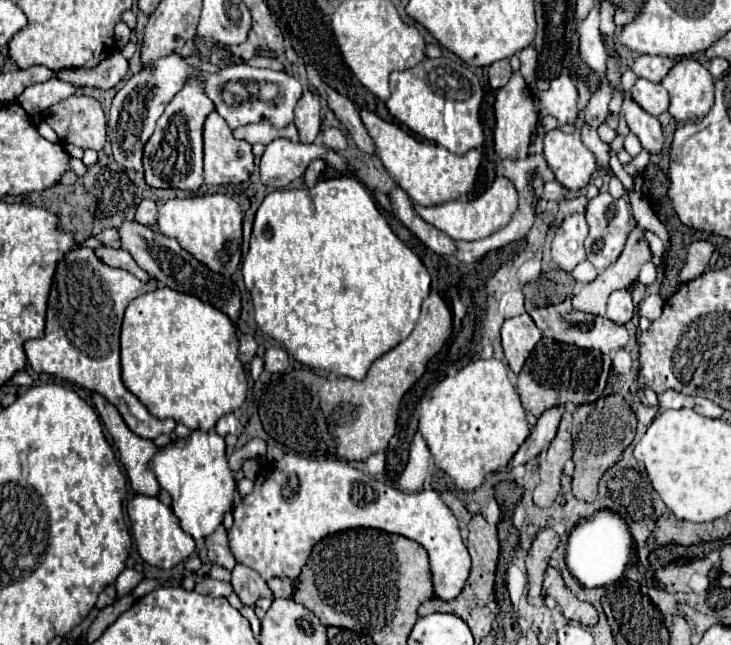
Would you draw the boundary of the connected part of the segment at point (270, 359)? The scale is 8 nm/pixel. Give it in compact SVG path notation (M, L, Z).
M281 346L267 348L263 360L265 360L265 370L267 372L283 372L289 366L289 356L287 356L285 348L281 348Z

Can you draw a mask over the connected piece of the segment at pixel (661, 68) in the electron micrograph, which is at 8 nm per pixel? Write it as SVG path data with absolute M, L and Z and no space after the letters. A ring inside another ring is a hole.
M637 56L631 70L645 80L651 82L661 82L663 76L675 66L675 62L671 58L665 56Z

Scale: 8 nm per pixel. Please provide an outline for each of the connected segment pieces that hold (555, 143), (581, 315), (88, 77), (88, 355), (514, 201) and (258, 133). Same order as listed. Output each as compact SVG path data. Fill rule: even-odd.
M577 82L577 90L579 90L579 104L577 104L577 108L579 108L579 120L575 122L575 132L573 132L573 134L563 134L561 130L551 130L551 132L547 132L545 138L543 138L543 144L545 144L543 156L545 156L547 164L549 164L549 168L553 170L555 180L557 180L563 188L573 190L573 192L585 188L585 186L589 184L593 172L601 170L601 166L597 164L595 154L581 142L581 128L583 128L583 124L585 124L585 114L583 114L583 112L585 112L585 106L589 104L591 92L589 92L589 88L587 88L583 82Z
M571 298L553 304L553 306L545 306L545 308L535 308L529 312L529 316L533 318L533 322L537 324L537 328L543 332L543 336L547 338L555 338L559 342L565 344L573 344L579 348L591 348L591 350L601 350L601 352L611 352L611 350L619 350L629 342L629 332L625 326L611 322L609 318L603 316L593 316L587 312L579 312L571 306ZM613 344L619 344L619 348L613 348Z
M113 52L111 58L105 58L99 66L91 70L59 70L57 78L71 82L75 86L91 86L91 88L113 88L117 86L129 70L129 60L125 60L119 52Z
M75 248L57 266L49 294L45 336L41 340L25 342L27 360L35 372L59 376L87 390L99 392L119 410L129 430L141 438L171 434L175 428L173 418L159 420L151 416L149 410L123 386L121 378L119 334L123 312L133 298L155 288L155 280L147 284L139 282L133 274L119 268L109 268L107 264L99 262L93 250Z
M497 178L491 188L481 194L475 200L467 200L467 198L459 198L447 204L439 204L439 206L415 206L415 212L429 224L433 224L435 228L443 230L449 238L453 240L481 240L491 236L493 232L501 230L503 226L507 226L513 218L513 214L519 208L519 194L513 186L511 180L507 178Z
M265 120L235 128L233 136L237 140L245 140L249 144L263 144L263 146L267 146L275 138L287 138L291 142L299 142L299 134L297 134L297 128L293 124L277 128L277 126L273 126L271 122L265 122Z

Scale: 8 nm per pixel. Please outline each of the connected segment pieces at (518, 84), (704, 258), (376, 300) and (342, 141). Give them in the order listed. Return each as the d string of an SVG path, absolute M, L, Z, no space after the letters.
M513 72L511 80L499 88L495 99L495 153L499 158L511 158L517 160L521 156L527 156L531 134L537 126L537 108L535 98L525 84L521 72Z
M709 240L691 242L689 252L687 252L687 262L683 268L683 282L691 282L705 272L705 268L709 266L709 260L713 256L713 250L715 248Z
M339 176L339 178L331 178L331 180L319 180L319 182L317 182L317 184L315 184L315 186L313 186L313 188L293 188L293 190L275 190L275 192L271 192L271 194L267 194L267 196L265 196L265 200L263 200L263 204L261 204L261 206L259 206L259 210L257 210L257 214L255 214L255 219L254 219L254 223L253 223L253 234L251 234L251 248L249 248L249 254L247 254L247 256L245 256L245 257L244 257L244 259L243 259L243 262L242 262L242 267L241 267L241 272L242 272L242 275L243 275L243 278L244 278L244 284L245 284L245 286L247 286L247 290L249 290L249 294L251 294L251 298L253 298L253 306L255 306L255 320L257 320L257 326L259 326L259 328L261 328L261 330L263 330L263 332L265 332L265 334L267 334L267 336L271 336L271 338L275 338L275 340L277 340L277 342L279 342L279 344L283 344L283 346L285 346L285 348L287 348L287 352L289 352L289 354L291 354L291 356L293 356L293 358L295 358L295 360L297 360L297 362L301 362L301 364L305 364L305 366L309 366L309 368L315 368L315 370L327 370L327 372L335 372L335 374L341 374L341 376L347 376L347 378L353 378L353 380L363 380L363 378L365 378L365 374L367 374L367 370L369 370L369 366L371 366L371 364L373 364L373 362L375 362L375 360L377 360L377 358L379 358L379 356L383 356L383 354L387 354L387 352L389 352L389 350L391 350L391 348L395 348L395 346L397 346L397 344L399 344L399 342L403 342L403 340L405 340L405 338L407 338L407 336L409 336L409 334L411 334L411 332L413 332L413 328L415 328L415 324L417 324L417 318L419 318L419 310L421 310L421 302L423 302L423 300L425 300L425 298L427 298L427 294L429 294L429 292L430 292L430 284L431 284L431 277L430 277L430 274L429 274L429 272L428 272L428 270L427 270L427 268L426 268L426 267L425 267L425 265L424 265L424 264L423 264L423 260L422 260L422 257L423 257L423 256L424 256L424 255L425 255L425 254L426 254L426 252L427 252L427 251L430 251L430 250L429 250L429 249L427 249L427 250L426 250L426 251L425 251L425 252L422 252L422 256L420 256L420 255L418 255L418 254L417 254L417 253L416 253L416 252L415 252L415 251L414 251L414 250L413 250L413 249L411 249L411 248L410 248L410 247L407 247L407 244L406 244L406 246L405 246L405 242L403 242L403 240L399 240L399 238L397 238L397 234L395 234L395 232L393 232L393 230L391 230L391 228L389 228L389 224L387 224L387 220L385 220L385 218L383 218L383 216L381 216L381 212L379 212L379 210L377 210L377 206L375 206L375 202L373 202L373 198L371 198L371 194L369 194L369 192L367 192L367 190L365 190L365 186L363 186L363 184L361 184L361 182L359 182L359 180L357 180L357 178L353 178L353 176Z
M329 128L329 130L325 130L325 132L321 134L321 138L323 138L323 144L325 144L327 148L335 150L335 152L347 150L347 138L345 138L345 134L343 134L339 128Z

